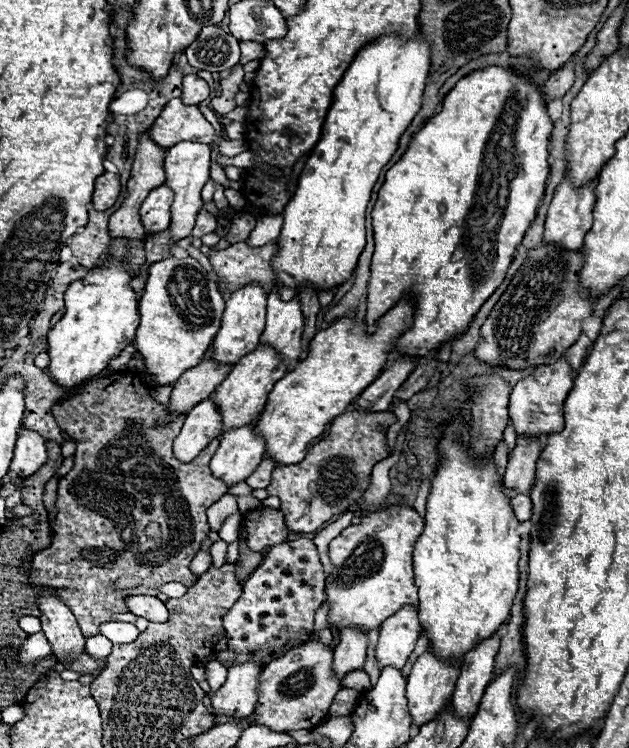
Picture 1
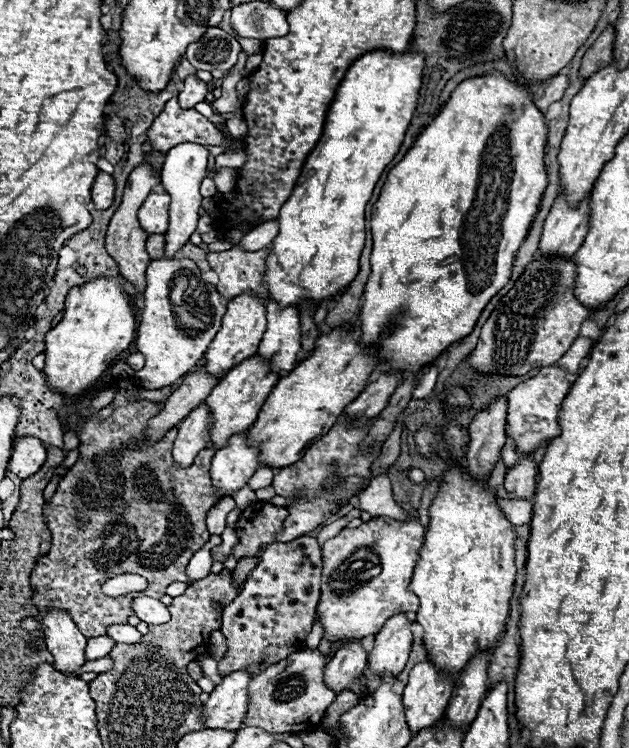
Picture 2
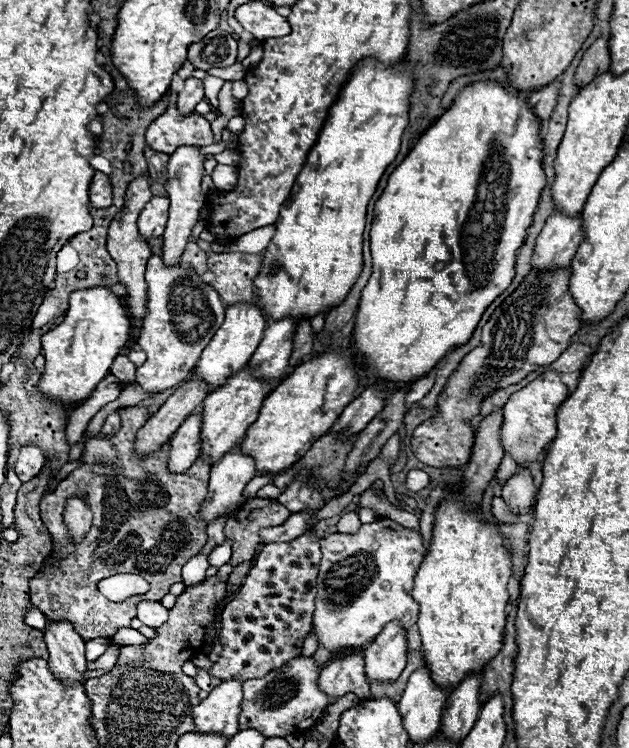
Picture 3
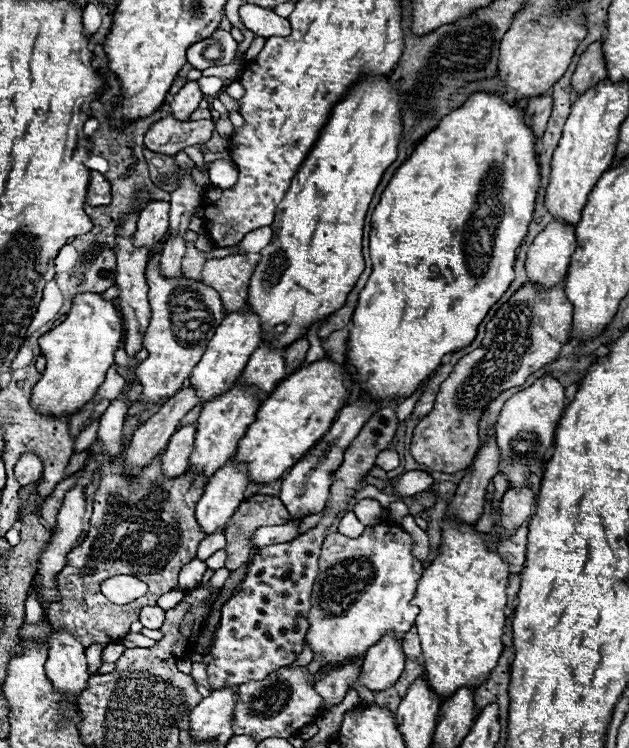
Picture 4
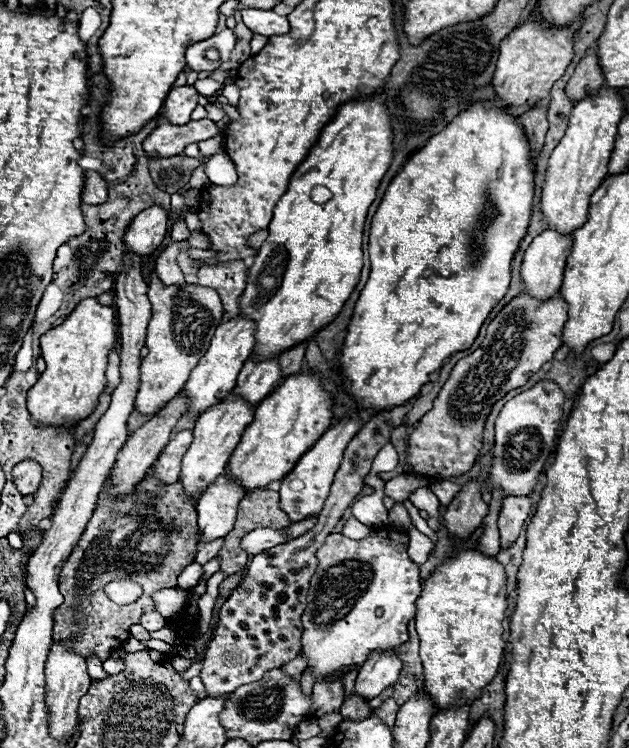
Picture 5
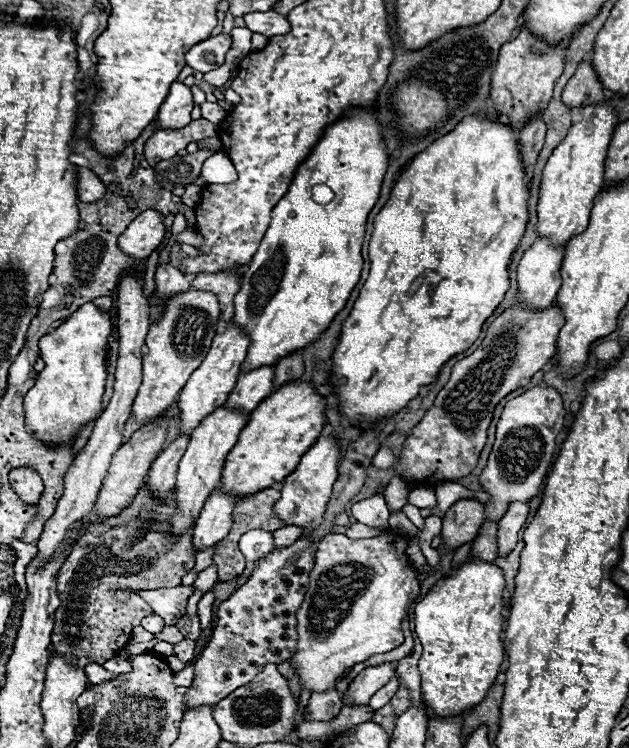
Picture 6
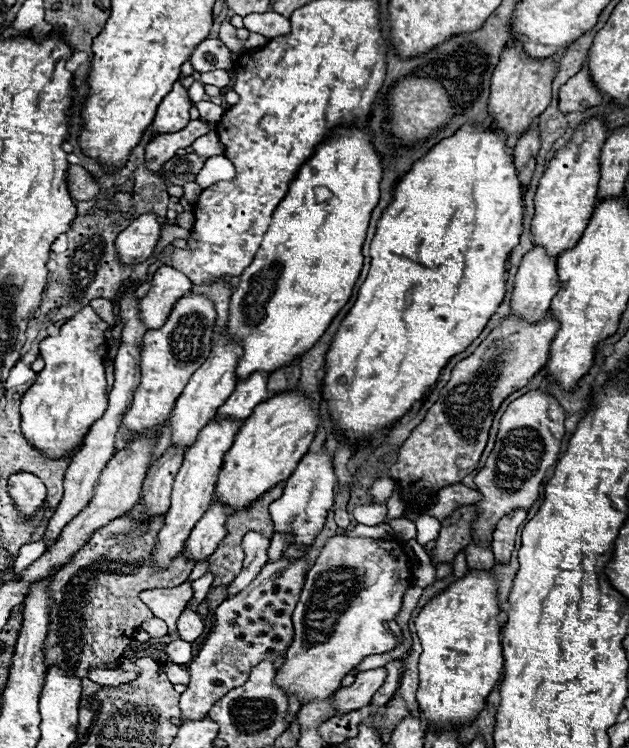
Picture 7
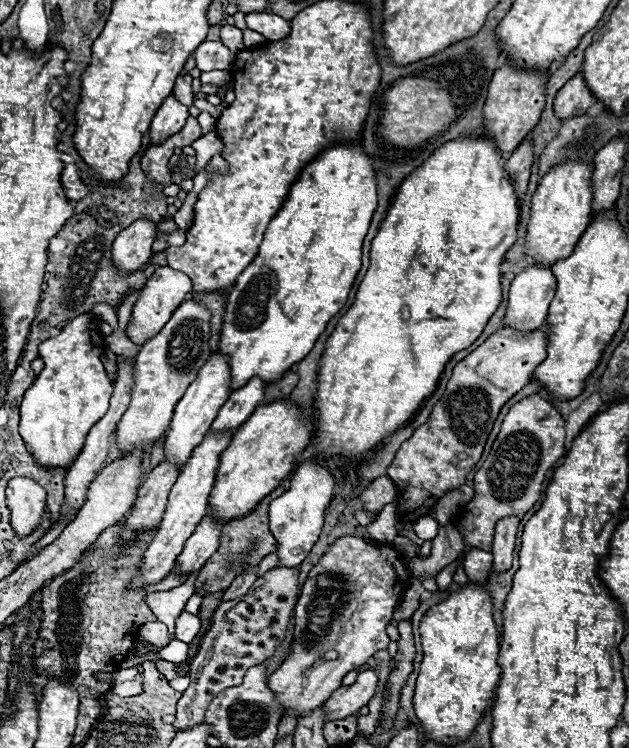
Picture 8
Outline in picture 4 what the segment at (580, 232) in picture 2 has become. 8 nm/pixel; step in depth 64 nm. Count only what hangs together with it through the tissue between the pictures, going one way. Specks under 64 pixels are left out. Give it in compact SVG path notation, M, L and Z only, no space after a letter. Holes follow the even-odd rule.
M560 220L550 222L528 250L528 280L546 288L556 286L566 276L576 246L576 226Z

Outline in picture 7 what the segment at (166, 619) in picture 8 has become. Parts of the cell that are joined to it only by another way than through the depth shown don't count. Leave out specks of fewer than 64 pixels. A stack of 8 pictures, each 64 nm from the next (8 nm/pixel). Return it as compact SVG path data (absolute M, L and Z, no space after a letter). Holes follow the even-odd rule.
M198 560L188 582L176 586L176 588L158 588L158 590L142 590L140 592L140 600L154 612L156 618L164 620L168 624L169 634L167 637L159 639L149 639L142 646L135 649L135 652L140 652L147 649L150 645L156 643L165 643L166 645L171 642L170 635L176 630L176 620L180 618L180 614L184 612L188 600L192 598L192 582L196 578L200 578L202 574L208 572L208 560Z

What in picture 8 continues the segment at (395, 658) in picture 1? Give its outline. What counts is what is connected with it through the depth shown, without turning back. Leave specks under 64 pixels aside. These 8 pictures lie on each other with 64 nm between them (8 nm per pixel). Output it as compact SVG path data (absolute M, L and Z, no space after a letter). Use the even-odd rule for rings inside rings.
M366 670L358 674L358 680L352 686L340 686L332 692L332 696L324 702L328 710L328 720L342 720L346 716L356 714L362 706L370 702L378 686L376 670Z

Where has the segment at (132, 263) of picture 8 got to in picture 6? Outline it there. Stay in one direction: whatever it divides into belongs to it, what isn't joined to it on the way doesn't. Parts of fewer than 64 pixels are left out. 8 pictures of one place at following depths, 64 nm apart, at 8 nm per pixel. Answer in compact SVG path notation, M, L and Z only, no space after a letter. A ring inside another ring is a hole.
M158 210L142 212L120 236L118 244L122 252L134 258L148 258L160 246L166 234L166 226L162 218L164 216Z

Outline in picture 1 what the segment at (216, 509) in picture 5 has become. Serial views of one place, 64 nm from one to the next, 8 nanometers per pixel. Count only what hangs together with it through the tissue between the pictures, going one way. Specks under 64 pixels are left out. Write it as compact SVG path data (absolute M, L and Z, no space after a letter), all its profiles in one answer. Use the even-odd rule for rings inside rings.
M256 422L226 430L220 436L220 446L212 456L210 468L214 476L220 476L228 486L246 480L260 460L264 458L266 440L254 432Z

